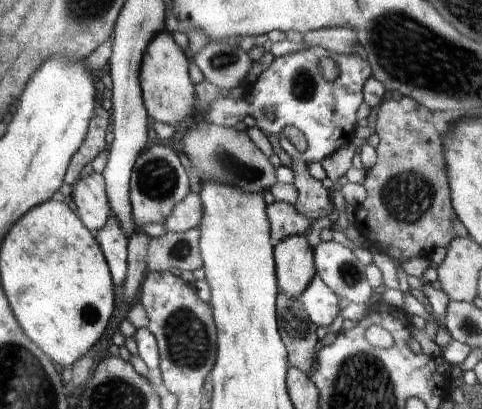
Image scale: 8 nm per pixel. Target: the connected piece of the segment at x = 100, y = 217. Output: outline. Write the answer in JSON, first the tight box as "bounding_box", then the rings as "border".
{"bounding_box":[69,172,113,234],"border":[[[92,172],[80,179],[72,189],[69,199],[74,199],[76,213],[93,234],[100,232],[113,217],[103,173]]]}

